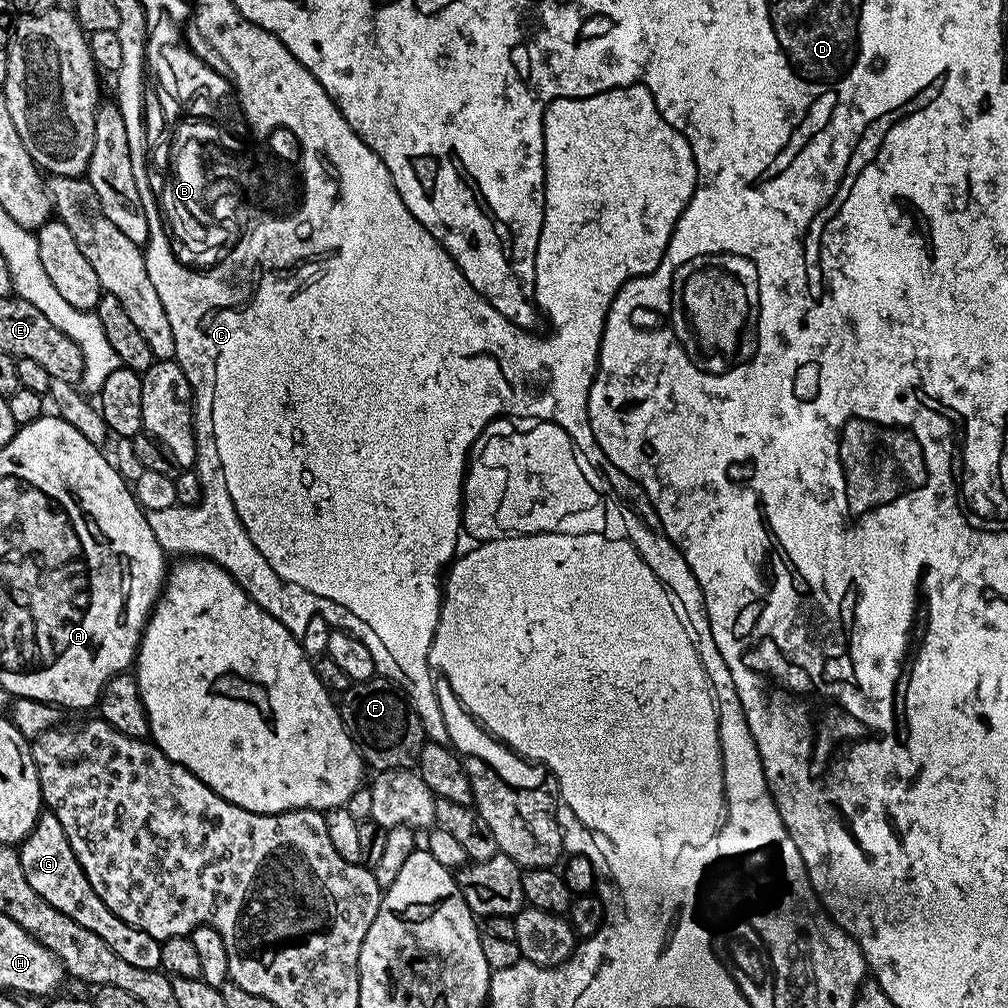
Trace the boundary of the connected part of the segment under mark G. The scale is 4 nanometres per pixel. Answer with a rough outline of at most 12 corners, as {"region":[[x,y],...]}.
{"region":[[53,812],[18,851],[50,906],[118,958],[160,968],[161,941],[115,916],[90,886]]}

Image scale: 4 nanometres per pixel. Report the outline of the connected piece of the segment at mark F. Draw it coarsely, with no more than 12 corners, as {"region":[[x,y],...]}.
{"region":[[387,678],[339,697],[376,772],[415,769],[426,743],[412,701]]}

